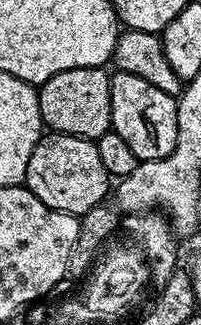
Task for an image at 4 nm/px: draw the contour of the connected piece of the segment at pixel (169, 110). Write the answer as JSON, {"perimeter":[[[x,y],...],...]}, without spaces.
{"perimeter":[[[124,70],[111,74],[111,130],[138,156],[140,162],[169,156],[177,144],[177,102],[149,80]]]}

